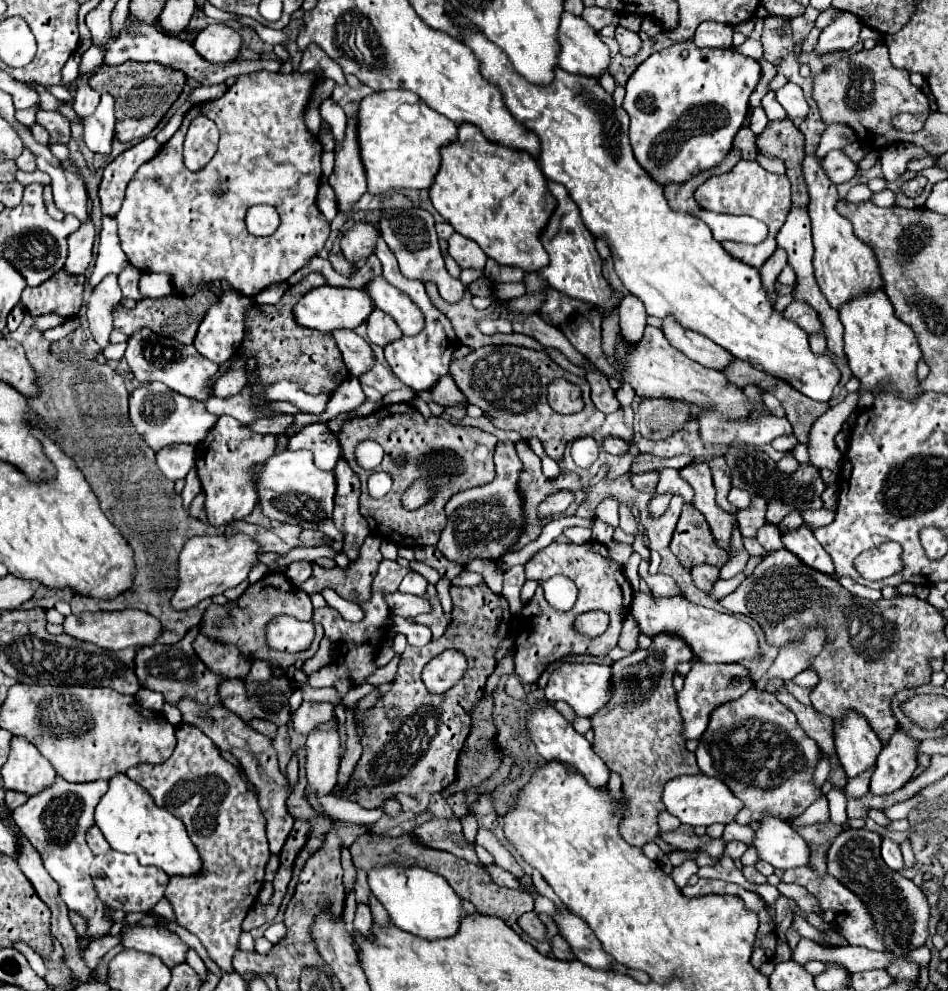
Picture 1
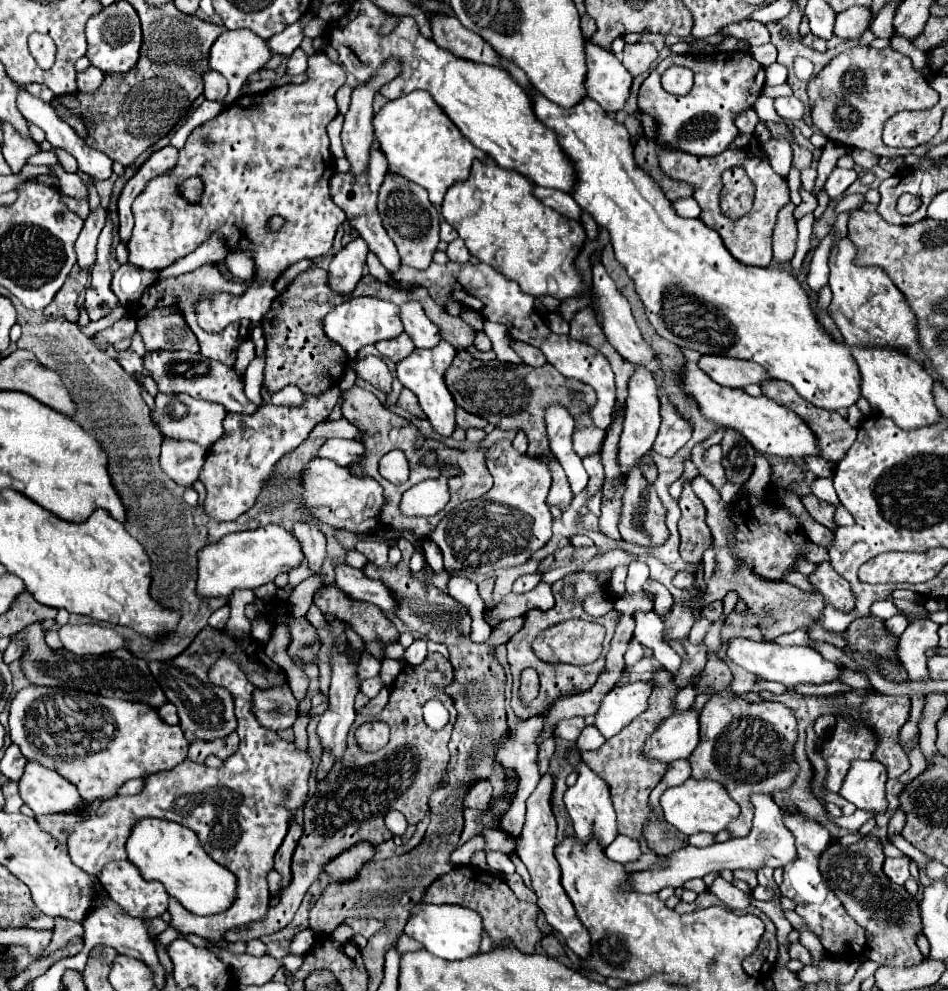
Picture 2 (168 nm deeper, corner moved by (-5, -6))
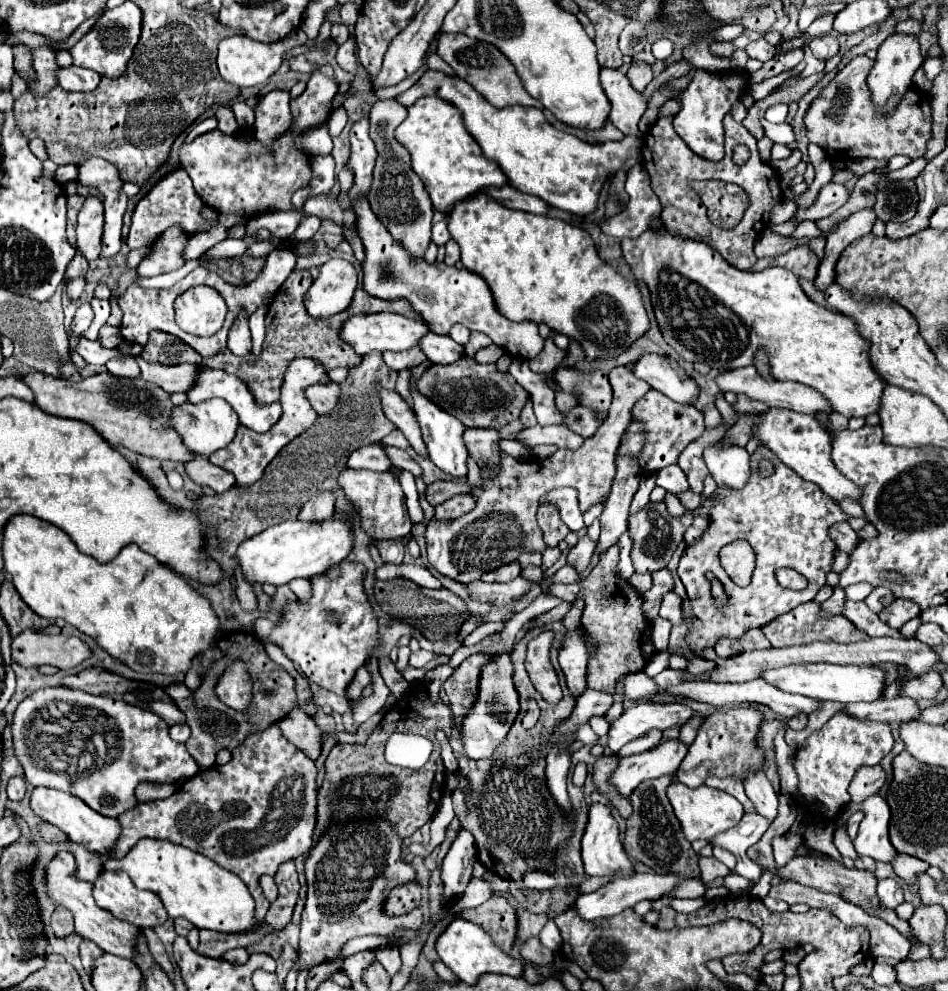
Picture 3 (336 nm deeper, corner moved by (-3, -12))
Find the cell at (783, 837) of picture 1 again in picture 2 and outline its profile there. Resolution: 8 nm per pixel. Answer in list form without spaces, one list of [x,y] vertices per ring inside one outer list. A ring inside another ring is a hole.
[[[754,793],[750,795],[750,803],[754,807],[754,827],[748,837],[744,839],[732,839],[724,843],[714,843],[708,847],[684,847],[668,857],[662,857],[658,865],[652,865],[646,871],[636,871],[628,877],[628,881],[622,885],[624,891],[636,891],[636,893],[658,893],[664,887],[682,887],[686,881],[694,877],[704,877],[712,871],[724,871],[724,869],[754,869],[758,871],[760,867],[784,867],[786,863],[794,861],[796,857],[796,847],[794,847],[794,837],[792,833],[784,827],[780,807],[774,803],[770,795],[764,793]]]

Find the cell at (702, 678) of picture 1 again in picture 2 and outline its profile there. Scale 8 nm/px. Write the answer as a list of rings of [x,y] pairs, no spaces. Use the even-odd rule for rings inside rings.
[[[688,709],[680,715],[672,715],[660,723],[654,735],[644,745],[644,755],[652,761],[672,763],[676,759],[688,759],[698,745],[698,715]]]

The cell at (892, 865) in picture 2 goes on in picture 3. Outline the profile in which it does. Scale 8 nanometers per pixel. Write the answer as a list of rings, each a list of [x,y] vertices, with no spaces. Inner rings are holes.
[[[880,879],[878,881],[878,897],[884,907],[896,909],[904,901],[904,887],[896,879]]]

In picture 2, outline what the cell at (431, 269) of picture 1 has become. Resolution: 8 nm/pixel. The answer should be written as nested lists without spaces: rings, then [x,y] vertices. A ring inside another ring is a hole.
[[[386,173],[382,189],[378,191],[378,213],[382,217],[382,225],[388,231],[388,237],[398,247],[404,265],[414,269],[426,269],[432,263],[432,253],[436,251],[438,237],[438,211],[426,197],[426,189],[406,181],[404,177],[394,177],[394,173]]]

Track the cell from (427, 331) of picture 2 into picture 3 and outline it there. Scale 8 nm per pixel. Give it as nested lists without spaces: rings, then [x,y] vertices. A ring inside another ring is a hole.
[[[428,331],[420,339],[420,349],[432,363],[454,363],[456,359],[464,357],[464,347],[452,341],[448,335],[438,335],[434,331]]]

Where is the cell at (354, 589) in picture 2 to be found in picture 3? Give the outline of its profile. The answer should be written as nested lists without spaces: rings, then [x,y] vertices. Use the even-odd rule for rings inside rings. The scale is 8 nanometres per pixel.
[[[334,515],[328,523],[284,521],[242,541],[236,551],[236,565],[240,567],[244,579],[250,585],[270,583],[280,587],[296,577],[312,577],[326,573],[350,553],[350,545],[352,545],[352,533],[346,517],[338,519]]]

